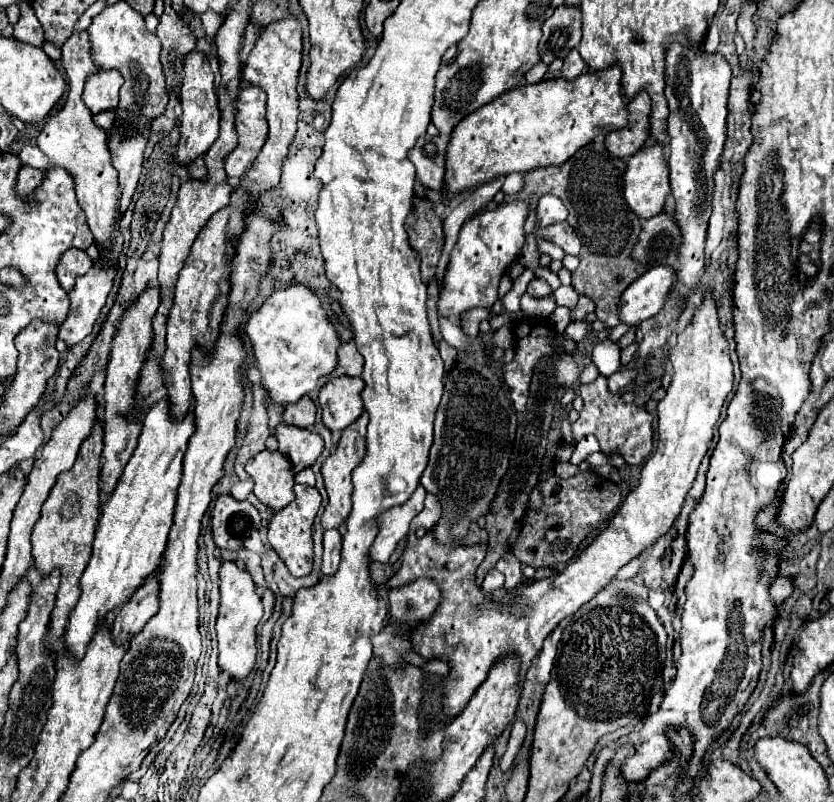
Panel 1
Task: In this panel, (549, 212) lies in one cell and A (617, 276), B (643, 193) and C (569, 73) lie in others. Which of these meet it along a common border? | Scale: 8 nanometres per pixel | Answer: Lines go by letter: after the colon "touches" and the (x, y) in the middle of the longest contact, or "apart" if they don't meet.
A: touches (558, 198)
B: apart
C: apart

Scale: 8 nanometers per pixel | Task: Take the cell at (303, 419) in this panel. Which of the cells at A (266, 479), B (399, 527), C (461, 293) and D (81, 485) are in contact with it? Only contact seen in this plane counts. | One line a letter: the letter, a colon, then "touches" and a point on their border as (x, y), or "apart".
A: apart
B: apart
C: apart
D: apart

